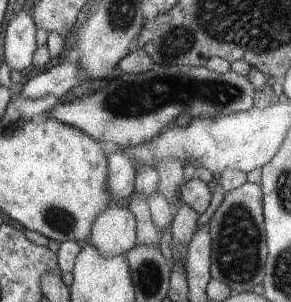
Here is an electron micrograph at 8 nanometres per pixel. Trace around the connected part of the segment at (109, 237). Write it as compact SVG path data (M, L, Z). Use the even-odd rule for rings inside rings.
M117 203L109 205L95 217L87 240L103 258L124 255L135 241L135 217L127 207L118 207Z

